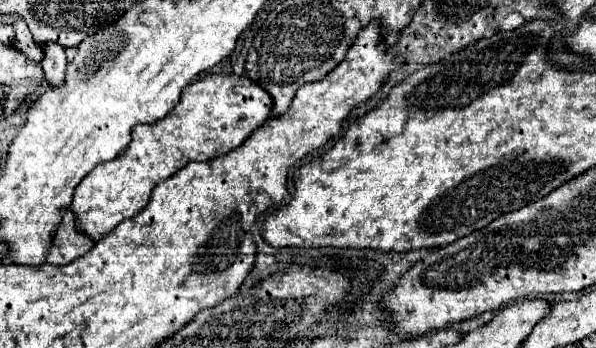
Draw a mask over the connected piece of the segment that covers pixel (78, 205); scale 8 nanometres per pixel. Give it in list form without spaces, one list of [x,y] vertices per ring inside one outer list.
[[[206,75],[184,87],[180,103],[164,119],[152,125],[136,125],[128,147],[114,161],[96,165],[96,169],[80,181],[74,189],[72,209],[66,207],[62,211],[62,221],[52,237],[46,261],[52,265],[66,265],[88,253],[94,241],[102,239],[104,233],[112,231],[120,221],[140,213],[160,181],[172,177],[190,161],[208,161],[242,145],[254,129],[270,119],[272,105],[270,93],[244,75]]]

